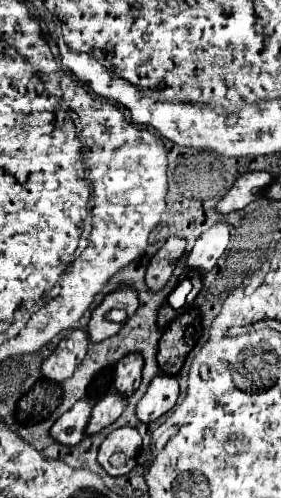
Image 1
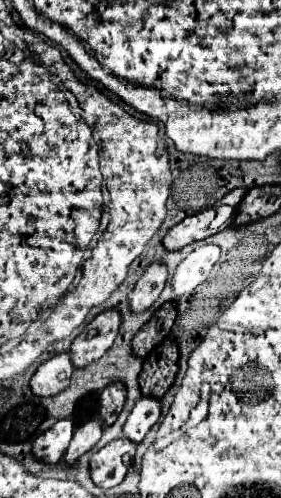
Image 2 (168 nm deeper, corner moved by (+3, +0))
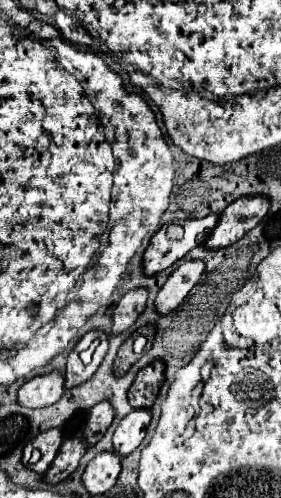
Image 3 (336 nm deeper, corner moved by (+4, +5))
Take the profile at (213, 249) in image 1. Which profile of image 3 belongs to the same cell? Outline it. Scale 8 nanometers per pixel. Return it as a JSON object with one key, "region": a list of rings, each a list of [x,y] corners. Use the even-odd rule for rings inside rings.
{"region":[[[192,260],[192,262],[182,262],[166,280],[166,284],[160,288],[154,308],[158,314],[170,314],[174,312],[188,292],[194,288],[194,284],[200,280],[204,272],[204,262],[202,260]]]}

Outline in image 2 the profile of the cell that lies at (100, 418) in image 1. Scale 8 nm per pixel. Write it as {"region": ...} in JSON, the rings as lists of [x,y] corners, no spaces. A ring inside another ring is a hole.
{"region":[[[89,419],[89,421],[81,423],[75,429],[73,441],[67,449],[67,457],[63,461],[65,463],[75,463],[77,457],[81,457],[83,453],[93,449],[93,445],[101,439],[101,433],[103,433],[103,421],[101,419]]]}

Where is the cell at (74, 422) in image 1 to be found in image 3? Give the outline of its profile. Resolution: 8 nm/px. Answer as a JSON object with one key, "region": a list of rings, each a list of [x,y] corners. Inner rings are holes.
{"region":[[[54,428],[54,430],[42,432],[40,436],[32,438],[32,440],[24,446],[22,464],[24,464],[26,468],[38,472],[38,474],[44,474],[44,472],[50,468],[50,464],[52,464],[56,452],[58,452],[58,448],[60,448],[60,444],[62,444],[62,432],[60,432],[60,428]],[[34,448],[42,452],[42,460],[40,460],[36,466],[30,464],[30,456],[32,456],[32,450],[34,450]]]}

